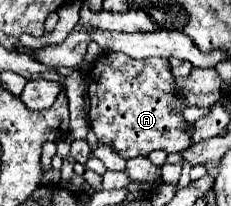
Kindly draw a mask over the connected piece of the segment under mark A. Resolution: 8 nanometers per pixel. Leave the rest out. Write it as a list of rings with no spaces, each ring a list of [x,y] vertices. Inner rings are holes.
[[[103,53],[91,71],[85,75],[87,81],[87,95],[89,95],[89,123],[93,133],[97,135],[99,143],[109,145],[117,151],[123,159],[149,155],[151,151],[163,149],[165,153],[181,153],[191,145],[191,129],[193,123],[185,121],[183,109],[187,103],[179,97],[179,89],[175,77],[171,75],[169,61],[163,57],[153,59],[131,59],[123,53]]]

